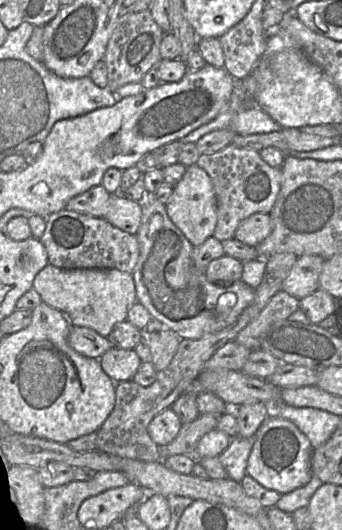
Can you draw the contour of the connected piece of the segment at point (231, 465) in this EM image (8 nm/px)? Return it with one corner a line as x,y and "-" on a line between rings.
236,436
218,457
229,479
240,483
245,477
248,458
255,441
256,436
250,438

